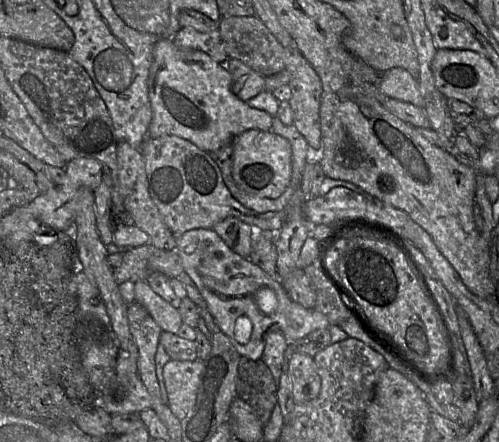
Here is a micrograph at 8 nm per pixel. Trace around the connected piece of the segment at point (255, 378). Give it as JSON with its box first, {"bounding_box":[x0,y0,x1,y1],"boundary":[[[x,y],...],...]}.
{"bounding_box":[236,358,278,426],"boundary":[[[240,358],[236,395],[254,410],[265,426],[278,403],[278,385],[262,359]]]}

